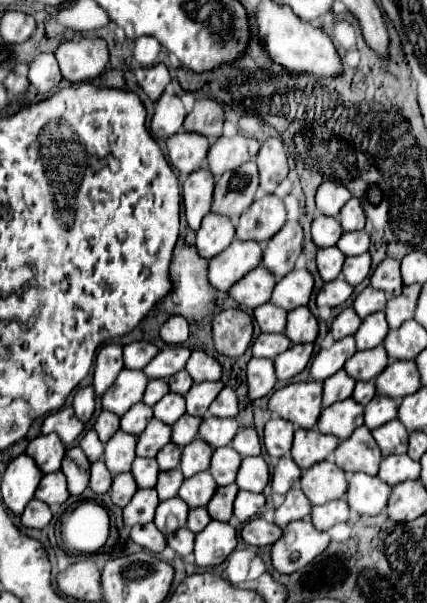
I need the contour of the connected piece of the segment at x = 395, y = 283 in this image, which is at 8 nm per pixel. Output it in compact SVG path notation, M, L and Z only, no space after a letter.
M385 259L385 263L381 263L375 269L375 273L371 277L371 287L385 291L389 297L401 295L403 281L399 275L399 261L397 259Z

